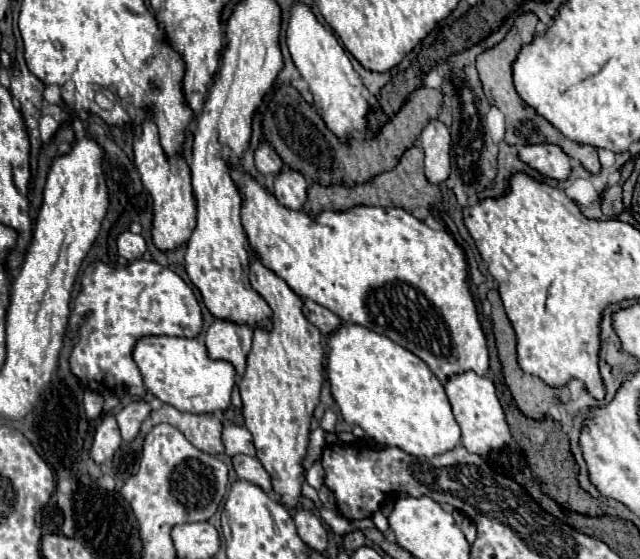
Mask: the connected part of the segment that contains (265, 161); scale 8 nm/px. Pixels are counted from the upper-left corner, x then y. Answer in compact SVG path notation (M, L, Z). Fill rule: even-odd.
M263 143L257 151L255 151L255 165L257 165L257 171L265 177L265 175L279 175L281 169L283 169L283 161L281 157L273 151L273 147L269 143Z

